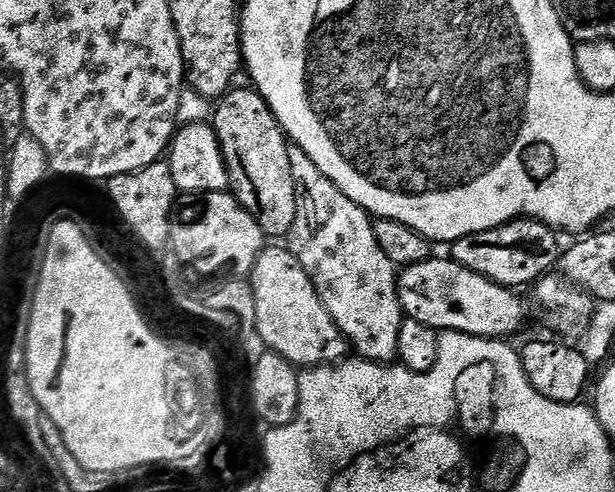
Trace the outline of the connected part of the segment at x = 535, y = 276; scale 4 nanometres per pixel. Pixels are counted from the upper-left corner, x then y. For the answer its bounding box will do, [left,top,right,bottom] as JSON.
[451,218,563,290]

